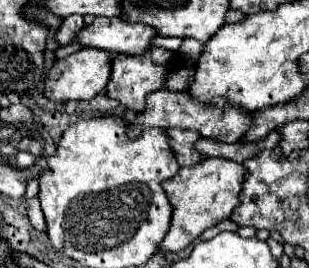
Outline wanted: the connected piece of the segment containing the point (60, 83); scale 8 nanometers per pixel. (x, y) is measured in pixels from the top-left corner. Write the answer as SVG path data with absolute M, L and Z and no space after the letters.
M82 48L62 60L56 60L50 68L46 82L44 82L44 96L52 102L68 102L68 100L90 100L106 88L110 78L110 54L104 50L90 50Z

